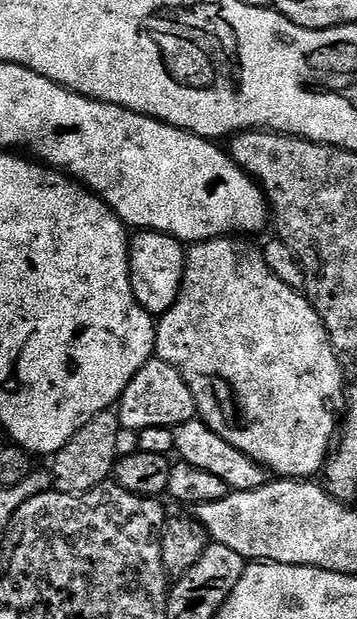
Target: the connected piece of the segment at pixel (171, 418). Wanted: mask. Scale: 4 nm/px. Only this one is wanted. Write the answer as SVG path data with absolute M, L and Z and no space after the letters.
M148 360L127 382L127 390L123 390L120 400L115 405L117 417L121 419L121 427L141 433L151 426L178 428L183 422L198 419L195 394L191 394L191 386L183 382L183 374L166 360Z

